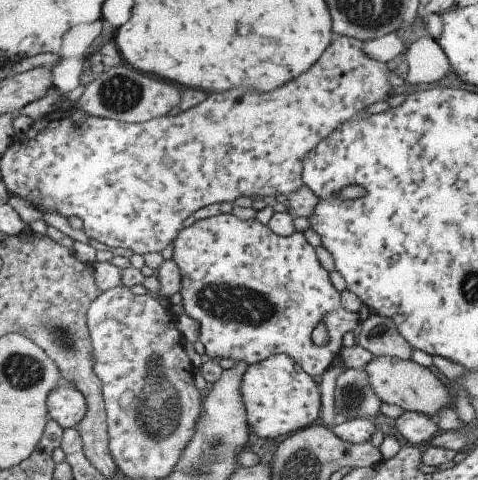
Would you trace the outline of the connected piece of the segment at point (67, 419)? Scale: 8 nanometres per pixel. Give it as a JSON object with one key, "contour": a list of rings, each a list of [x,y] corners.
{"contour":[[[62,381],[48,396],[47,409],[50,419],[66,430],[75,427],[83,419],[86,403],[84,397],[72,385]]]}

